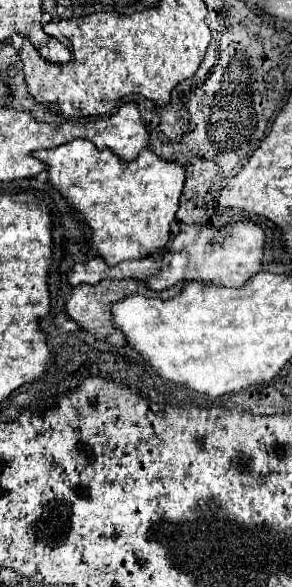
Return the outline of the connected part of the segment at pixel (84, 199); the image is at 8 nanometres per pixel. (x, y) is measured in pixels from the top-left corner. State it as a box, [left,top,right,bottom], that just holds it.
[34,140,186,266]

